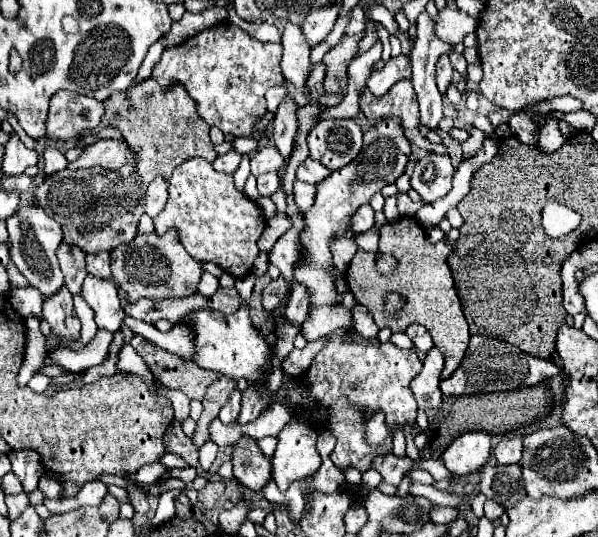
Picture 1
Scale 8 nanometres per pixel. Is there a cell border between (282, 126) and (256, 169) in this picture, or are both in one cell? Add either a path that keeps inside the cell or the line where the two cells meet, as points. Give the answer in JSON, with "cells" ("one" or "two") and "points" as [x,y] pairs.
{"cells":"two","points":[[271,143],[274,144],[274,148],[277,148],[277,151],[279,151],[281,157],[284,157],[284,159]]}

